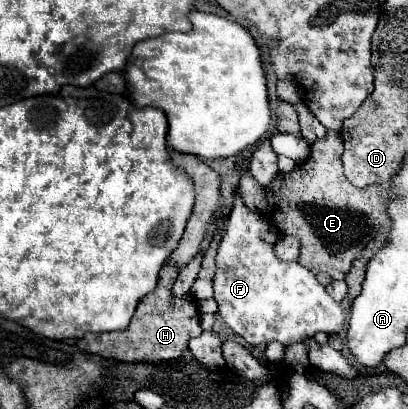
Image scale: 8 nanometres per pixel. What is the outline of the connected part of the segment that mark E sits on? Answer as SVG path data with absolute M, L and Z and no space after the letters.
M328 131L324 139L316 141L310 147L308 161L304 161L302 165L296 165L294 171L290 171L286 175L276 175L274 181L266 187L266 201L268 201L266 219L270 223L274 223L282 235L294 235L300 241L302 257L298 259L298 263L304 265L306 269L310 269L312 273L324 271L324 273L332 275L332 279L338 279L338 281L346 277L352 261L362 251L364 243L374 239L376 229L382 229L384 237L386 237L386 225L388 225L386 203L384 203L386 195L382 193L382 189L378 185L364 187L364 189L350 185L342 171L342 161L340 161L342 151L344 151L344 145L340 141L340 135Z

